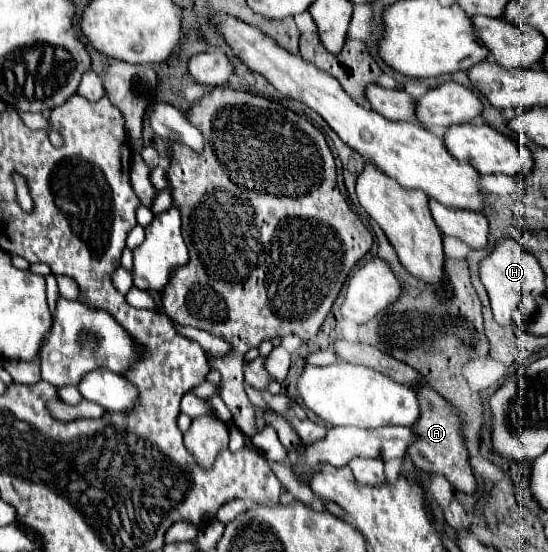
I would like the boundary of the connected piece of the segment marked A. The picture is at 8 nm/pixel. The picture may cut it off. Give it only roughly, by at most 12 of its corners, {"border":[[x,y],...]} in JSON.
{"border":[[414,388],[420,418],[406,454],[464,494],[476,490],[454,408]]}

